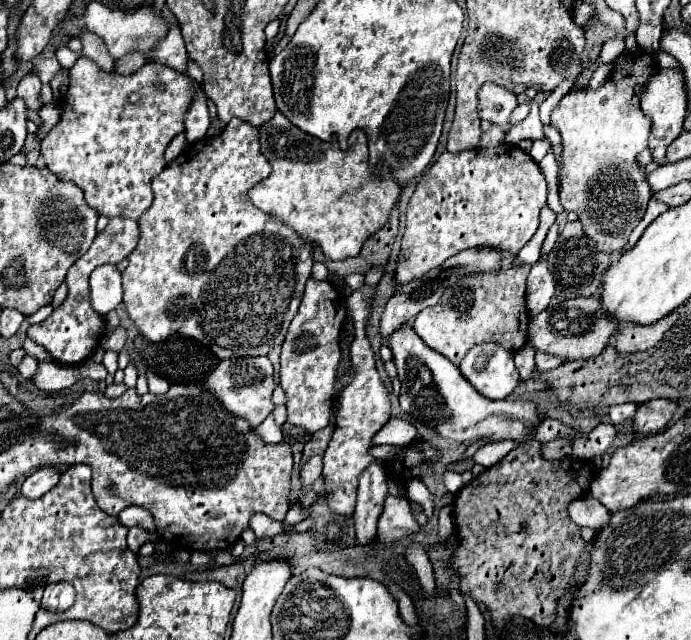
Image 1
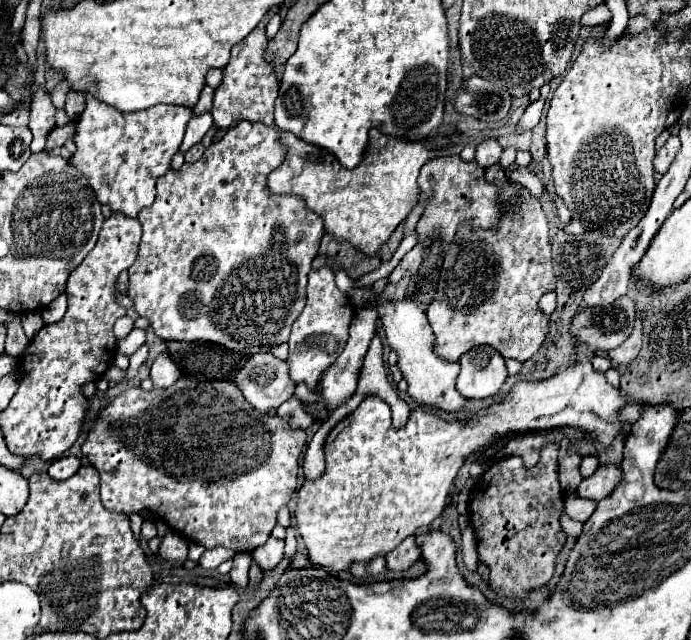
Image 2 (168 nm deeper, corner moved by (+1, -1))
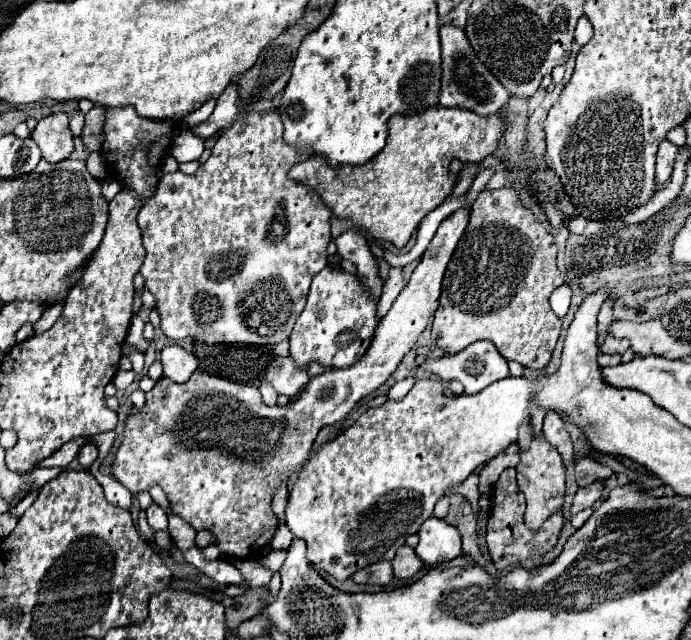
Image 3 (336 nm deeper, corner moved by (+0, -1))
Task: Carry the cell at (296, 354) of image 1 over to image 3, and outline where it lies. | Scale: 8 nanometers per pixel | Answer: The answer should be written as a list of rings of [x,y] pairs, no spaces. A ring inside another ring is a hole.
[[[327,265],[312,277],[306,309],[290,335],[290,357],[296,367],[310,367],[318,361],[324,367],[348,367],[368,349],[376,329],[376,299],[372,299],[354,275]]]

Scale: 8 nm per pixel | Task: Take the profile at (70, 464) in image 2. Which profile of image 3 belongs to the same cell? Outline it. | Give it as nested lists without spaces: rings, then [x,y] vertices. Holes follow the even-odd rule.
[[[84,445],[80,451],[78,451],[78,463],[82,467],[90,467],[98,457],[98,449],[94,445]]]

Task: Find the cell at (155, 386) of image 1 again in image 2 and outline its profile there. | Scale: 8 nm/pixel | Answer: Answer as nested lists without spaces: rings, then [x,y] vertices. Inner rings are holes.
[[[161,353],[155,359],[155,363],[151,365],[151,379],[153,379],[153,383],[155,383],[157,389],[167,389],[179,377],[181,377],[181,371],[179,371],[177,363],[167,353]]]

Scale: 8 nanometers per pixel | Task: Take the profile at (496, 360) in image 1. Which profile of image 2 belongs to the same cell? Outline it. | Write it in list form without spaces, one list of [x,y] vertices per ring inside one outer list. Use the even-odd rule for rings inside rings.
[[[489,345],[475,347],[459,359],[461,371],[457,377],[457,391],[465,399],[495,397],[507,379],[503,357]]]

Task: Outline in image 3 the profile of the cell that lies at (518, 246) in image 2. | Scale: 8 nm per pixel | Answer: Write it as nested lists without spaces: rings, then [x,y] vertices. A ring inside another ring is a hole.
[[[514,187],[494,191],[484,189],[470,209],[468,227],[446,267],[440,309],[434,313],[432,321],[432,339],[436,341],[436,347],[448,351],[450,355],[460,353],[474,341],[486,339],[496,345],[504,359],[514,359],[530,369],[542,369],[552,357],[562,327],[560,317],[554,315],[548,305],[548,297],[562,283],[564,277],[556,267],[554,237],[520,201],[518,191]]]

